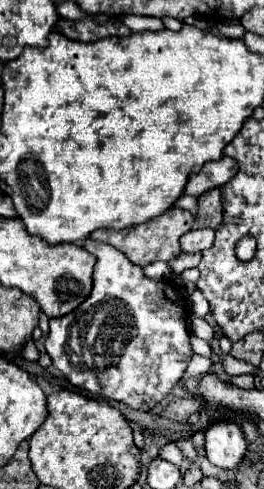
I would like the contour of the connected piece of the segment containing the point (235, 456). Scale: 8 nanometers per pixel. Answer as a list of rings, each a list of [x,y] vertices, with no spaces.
[[[232,418],[214,420],[206,428],[206,456],[216,467],[237,468],[244,454],[244,436]]]

